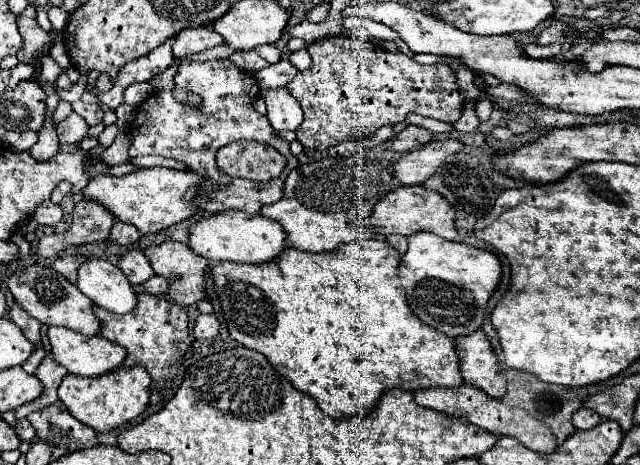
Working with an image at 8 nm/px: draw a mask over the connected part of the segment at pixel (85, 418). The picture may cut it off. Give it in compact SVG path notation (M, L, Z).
M119 367L95 379L93 377L85 379L79 375L65 375L59 385L59 401L81 423L93 427L97 433L109 433L121 427L123 423L133 421L145 411L149 403L149 395L151 395L149 385L151 385L151 377L147 377L147 371L141 367L135 367L135 369Z

